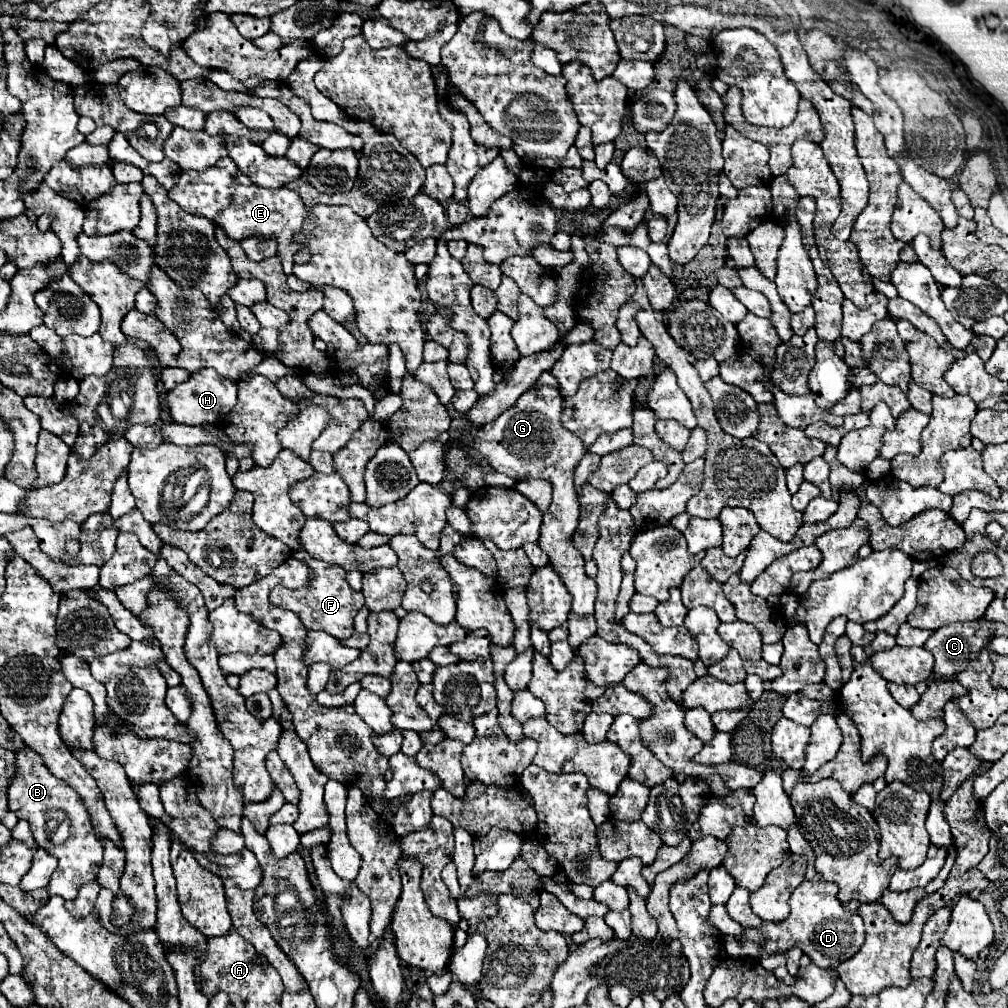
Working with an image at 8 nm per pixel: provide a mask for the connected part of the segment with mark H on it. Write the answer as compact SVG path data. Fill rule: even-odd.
M202 369L202 371L192 373L188 381L174 387L168 393L166 401L168 401L170 415L176 423L182 423L182 425L220 425L222 419L226 419L226 415L234 409L236 395L238 395L236 383L232 383L230 379L222 379L222 375L218 375L214 369Z

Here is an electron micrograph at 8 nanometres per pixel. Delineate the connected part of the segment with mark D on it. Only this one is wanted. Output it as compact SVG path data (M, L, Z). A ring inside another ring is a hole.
M804 881L790 895L790 915L780 923L766 923L762 931L744 931L742 941L738 945L736 939L726 937L724 951L728 957L752 957L754 959L754 943L764 943L766 951L788 951L790 947L800 947L818 967L836 967L842 961L850 959L858 953L864 943L864 925L856 913L846 911L838 897L836 883L828 881Z

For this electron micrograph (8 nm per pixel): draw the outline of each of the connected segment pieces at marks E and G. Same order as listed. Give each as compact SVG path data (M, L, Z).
M230 157L220 159L214 167L206 171L186 171L180 175L176 187L168 191L170 199L174 199L184 211L202 215L210 219L214 225L222 227L226 235L234 241L242 241L246 237L264 237L276 239L278 257L282 259L284 273L292 273L292 257L294 251L302 249L302 243L294 241L294 235L302 233L304 221L310 217L310 209L302 203L296 191L286 187L280 189L262 189L248 175L238 171L236 163Z
M552 387L526 391L514 407L480 429L478 437L474 439L474 447L498 473L504 473L516 481L520 477L540 477L552 485L554 497L550 509L544 513L538 545L550 557L552 569L560 575L568 593L574 597L572 613L578 617L594 615L596 581L584 573L584 557L574 549L572 541L568 541L580 521L580 503L574 489L572 471L588 449L582 439L562 425L562 395Z

